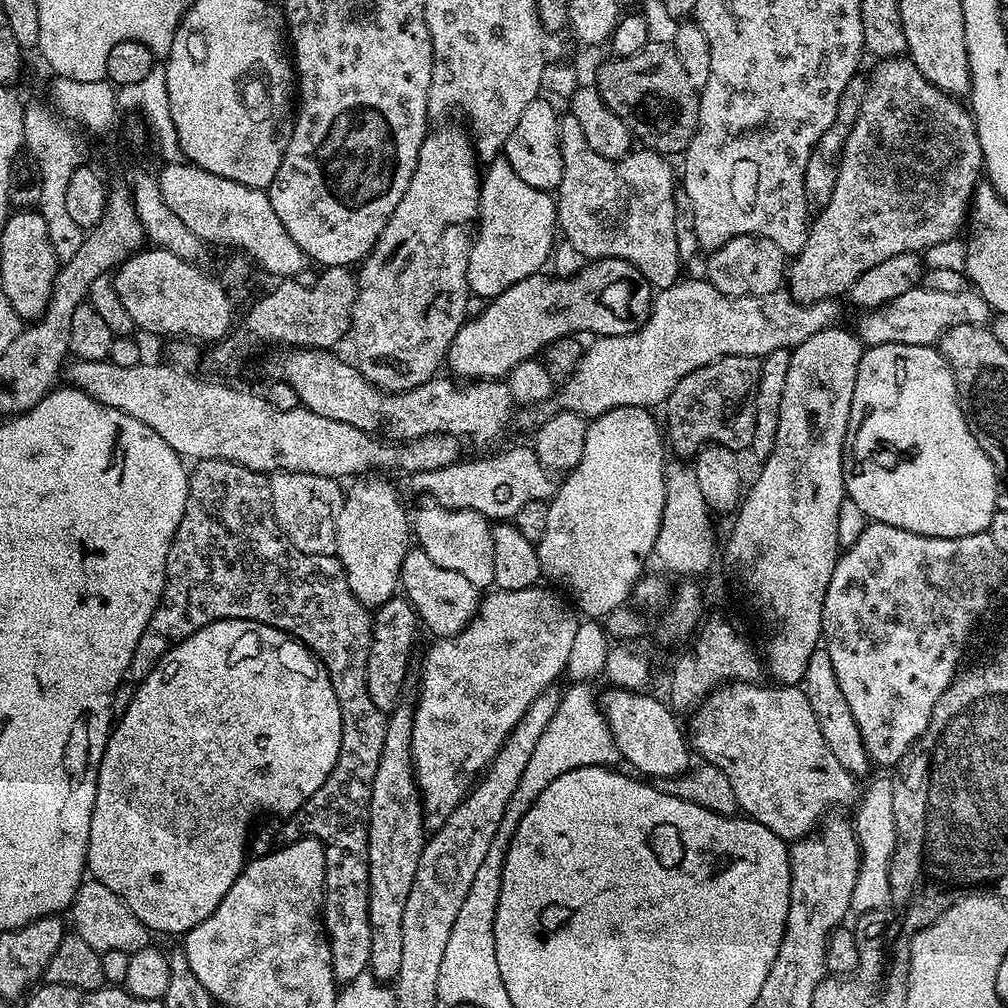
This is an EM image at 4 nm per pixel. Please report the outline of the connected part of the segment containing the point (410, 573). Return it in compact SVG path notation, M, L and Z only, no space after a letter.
M419 546L413 547L402 562L400 588L413 608L421 625L433 632L433 637L443 638L458 634L470 621L476 618L476 610L482 599L481 589L454 570L438 566Z

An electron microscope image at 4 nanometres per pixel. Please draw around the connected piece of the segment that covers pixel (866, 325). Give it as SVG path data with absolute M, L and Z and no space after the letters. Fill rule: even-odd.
M917 286L898 294L889 304L863 313L854 332L865 345L905 344L906 346L932 346L939 341L946 330L963 324L984 326L989 323L990 309L979 292L969 290L958 294L941 294L939 290L930 290ZM989 315L989 316L988 316Z

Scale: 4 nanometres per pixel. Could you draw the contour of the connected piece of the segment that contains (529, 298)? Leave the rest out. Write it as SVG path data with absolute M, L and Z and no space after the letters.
M618 258L593 260L585 265L581 272L574 273L569 280L555 280L552 276L537 274L522 282L514 282L514 286L502 294L491 297L485 303L488 305L476 317L473 315L465 319L458 334L454 336L453 344L448 348L447 367L452 367L457 377L464 376L460 378L468 382L475 379L495 380L507 377L508 371L518 366L518 362L539 357L543 349L563 336L593 332L591 335L599 338L637 332L652 313L652 283L630 262Z

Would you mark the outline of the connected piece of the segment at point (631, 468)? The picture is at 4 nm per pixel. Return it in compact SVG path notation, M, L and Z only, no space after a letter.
M615 408L606 414L595 417L589 423L586 430L586 448L582 450L582 462L573 468L571 472L563 477L562 483L557 487L555 496L548 504L550 519L546 526L546 534L542 534L536 553L540 559L540 570L545 577L553 580L553 585L559 586L570 597L571 603L575 605L584 616L588 618L606 618L615 608L623 608L629 603L630 597L635 593L636 583L641 576L645 575L644 563L653 559L656 550L656 539L658 538L658 526L662 522L662 506L664 505L664 466L666 463L666 444L662 439L662 428L656 425L653 413L646 408Z

